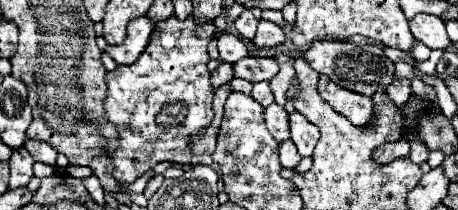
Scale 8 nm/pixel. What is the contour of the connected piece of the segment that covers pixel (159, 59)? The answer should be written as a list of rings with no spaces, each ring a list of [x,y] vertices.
[[[176,16],[162,20],[156,24],[154,34],[142,56],[130,66],[116,66],[112,72],[106,74],[106,98],[104,98],[104,112],[106,118],[118,130],[118,148],[110,154],[114,172],[112,176],[120,182],[134,182],[144,172],[148,172],[154,164],[162,160],[190,164],[192,150],[190,140],[194,134],[202,132],[210,126],[214,112],[212,112],[212,86],[210,86],[210,72],[208,72],[208,42],[214,36],[214,24],[208,22],[204,26],[196,26],[192,18],[180,22]]]

